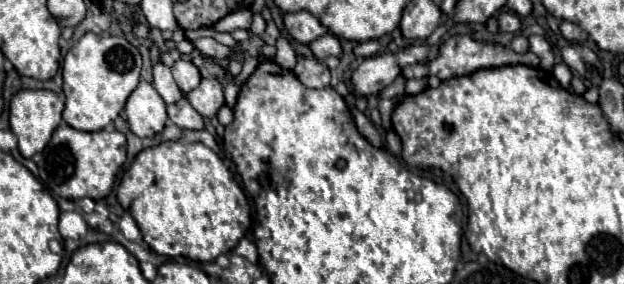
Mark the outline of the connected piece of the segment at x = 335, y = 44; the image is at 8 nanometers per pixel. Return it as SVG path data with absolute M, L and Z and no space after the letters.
M324 34L322 38L318 38L318 42L312 42L310 44L310 48L312 48L312 52L314 52L314 56L318 58L318 60L324 60L324 58L328 58L328 56L336 56L338 60L344 56L344 48L342 48L342 42L334 36L334 34Z

